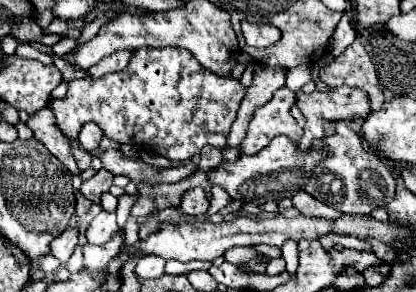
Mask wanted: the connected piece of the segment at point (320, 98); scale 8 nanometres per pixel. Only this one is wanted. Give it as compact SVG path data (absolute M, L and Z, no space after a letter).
M343 85L343 87L337 87L337 89L329 89L327 93L317 91L317 89L313 93L299 91L297 93L297 105L299 105L301 113L307 119L307 123L303 127L303 135L298 141L298 149L300 151L309 149L313 139L321 139L325 135L325 129L323 129L325 123L335 123L335 121L351 123L353 119L357 119L357 117L365 119L371 113L371 99L369 99L369 95L363 89L349 87L349 85Z

